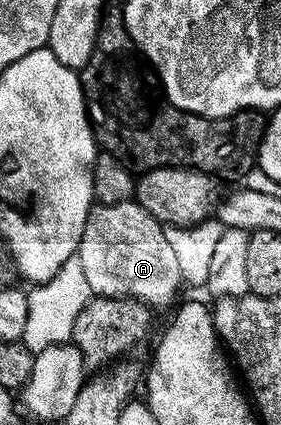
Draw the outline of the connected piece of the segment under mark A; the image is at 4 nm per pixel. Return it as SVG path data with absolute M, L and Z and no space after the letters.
M135 200L105 206L94 205L87 216L87 224L83 228L81 243L75 255L83 264L83 273L87 275L90 291L94 295L102 294L105 298L138 298L141 301L138 303L149 308L172 307L177 285L182 285L183 279L181 259L175 252L174 243L165 233L167 230L163 223L155 220L155 216L151 216L151 212L147 212Z

